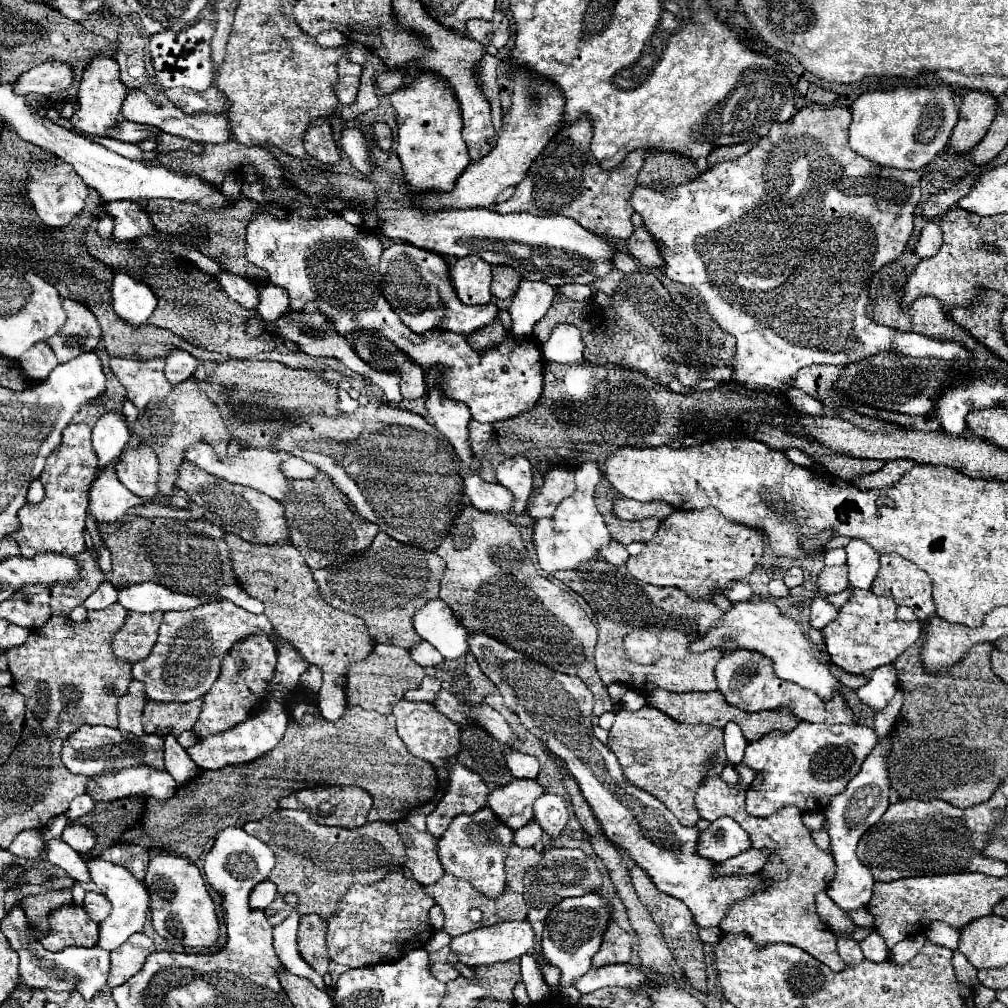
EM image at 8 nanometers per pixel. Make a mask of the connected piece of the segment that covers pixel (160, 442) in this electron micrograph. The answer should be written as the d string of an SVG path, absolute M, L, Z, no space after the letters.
M185 380L177 384L171 396L167 396L167 400L153 400L151 408L147 408L147 412L139 416L137 422L133 424L133 432L141 440L145 440L157 454L159 470L161 470L159 492L163 496L171 496L173 492L177 492L175 478L181 464L185 462L185 450L191 444L199 444L199 442L207 444L217 452L219 458L225 458L227 446L231 442L229 428L223 416L219 414L217 406L207 398L207 394L193 380Z

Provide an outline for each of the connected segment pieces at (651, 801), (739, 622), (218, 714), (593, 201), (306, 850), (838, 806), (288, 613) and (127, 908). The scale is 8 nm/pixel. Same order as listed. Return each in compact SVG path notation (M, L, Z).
M469 632L469 642L483 674L499 688L505 706L519 718L521 726L537 736L573 772L605 836L627 850L661 892L685 902L701 928L719 928L735 902L767 890L767 880L759 874L715 876L719 864L697 854L699 828L681 826L663 802L625 778L617 760L615 768L607 768L611 750L593 736L593 696L583 680L533 662L491 636Z
M735 602L729 612L725 612L723 620L707 634L703 640L691 644L691 650L707 650L707 648L725 648L725 650L759 650L773 660L775 674L783 680L791 680L803 688L813 690L823 700L829 700L833 692L841 692L841 682L831 674L829 666L821 660L817 646L803 634L797 622L785 618L779 608L769 602Z
M251 636L251 640L237 644L229 652L227 660L223 660L219 680L211 686L207 696L203 696L203 712L193 726L195 736L211 736L225 732L227 728L235 728L237 724L247 720L247 716L251 716L259 708L259 704L267 704L267 686L273 680L275 664L275 646L269 640L263 640L263 636Z
M579 120L571 128L559 130L539 154L535 164L531 164L515 194L505 202L495 204L493 210L499 214L529 212L535 216L567 216L599 236L629 238L633 234L631 194L637 186L637 174L643 166L645 152L631 152L631 156L627 156L627 160L615 168L615 172L603 172L597 160L591 156L589 142L591 124L587 124L587 120Z
M277 808L257 822L247 822L243 830L263 840L275 852L277 864L271 870L269 880L277 884L279 896L289 892L297 896L297 906L277 898L273 908L265 910L271 926L281 924L293 910L297 910L299 916L317 914L327 922L337 912L337 904L351 884L375 884L391 872L405 870L405 844L397 830L387 822L373 822L361 828L327 828L315 824L305 810Z
M893 730L875 744L875 748L865 758L861 772L851 780L845 792L835 796L835 800L831 800L831 804L825 808L827 832L831 836L831 852L837 864L837 874L835 874L835 880L827 888L827 894L837 906L867 906L873 896L875 880L871 876L871 870L865 868L855 856L855 848L863 832L869 826L877 824L889 808L891 780L889 780L889 770L887 770L887 756L891 752L891 746L893 746Z
M247 542L241 550L231 552L231 560L239 586L249 596L265 604L265 616L273 624L275 632L291 642L307 662L323 668L323 686L319 690L317 704L325 720L339 720L345 712L345 692L341 692L335 680L345 676L351 662L365 658L373 648L373 638L369 636L365 620L359 620L359 616L343 610L335 610L321 598L311 568L289 542L277 544L275 552L269 552L263 544Z
M89 858L87 868L89 868L91 880L97 884L99 892L105 894L109 898L109 902L113 904L113 910L111 910L109 918L103 920L103 924L99 924L99 942L97 942L97 946L111 952L113 948L121 946L131 934L143 932L145 922L149 920L147 884L143 880L137 880L127 868L123 868L119 864L113 864L113 862L105 862L101 858Z

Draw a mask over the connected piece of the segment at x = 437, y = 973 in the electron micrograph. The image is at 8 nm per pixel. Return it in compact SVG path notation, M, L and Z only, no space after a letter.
M431 964L429 970L439 982L449 982L459 976L459 970L453 964Z

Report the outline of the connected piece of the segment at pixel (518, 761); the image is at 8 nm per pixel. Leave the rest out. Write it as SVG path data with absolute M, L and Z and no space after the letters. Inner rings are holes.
M507 748L505 758L507 758L507 766L515 778L535 778L539 774L539 760L535 756L521 754L521 752Z

